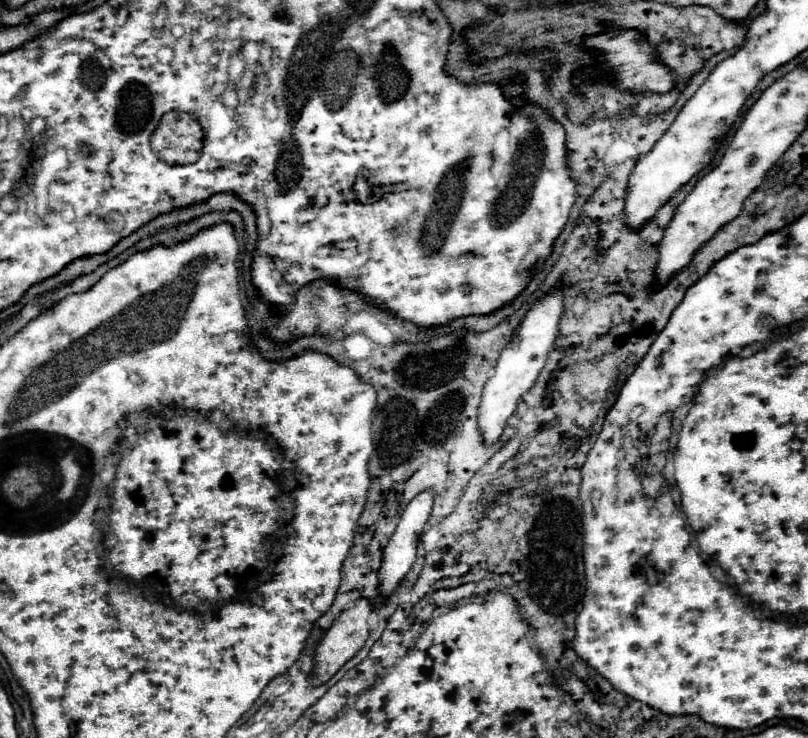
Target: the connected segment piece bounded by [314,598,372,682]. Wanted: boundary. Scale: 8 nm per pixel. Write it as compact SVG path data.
M368 598L354 600L330 626L324 634L318 650L316 650L316 666L314 676L320 682L326 682L334 672L348 662L366 642L368 616L372 612L372 604Z

